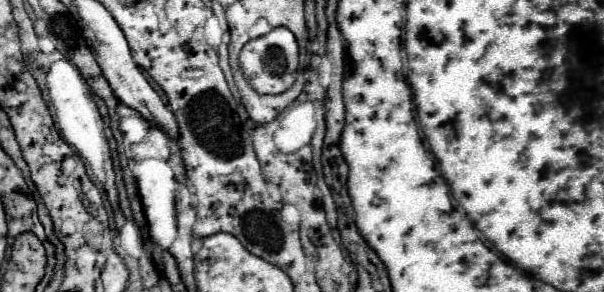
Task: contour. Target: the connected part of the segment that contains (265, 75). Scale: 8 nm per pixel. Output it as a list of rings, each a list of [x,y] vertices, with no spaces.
[[[276,27],[270,33],[248,41],[240,51],[240,69],[244,79],[258,93],[284,93],[296,81],[298,69],[298,43],[294,33],[286,27]]]

